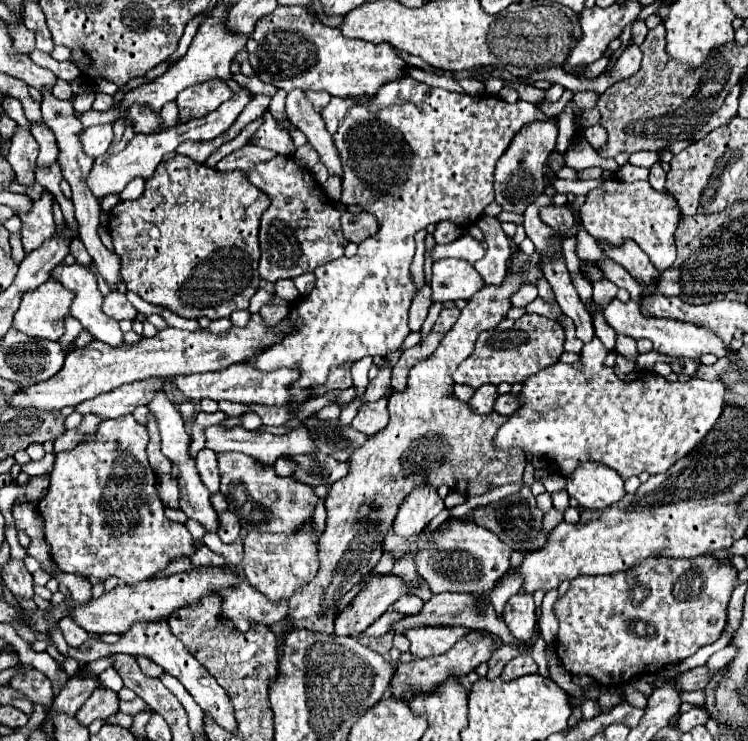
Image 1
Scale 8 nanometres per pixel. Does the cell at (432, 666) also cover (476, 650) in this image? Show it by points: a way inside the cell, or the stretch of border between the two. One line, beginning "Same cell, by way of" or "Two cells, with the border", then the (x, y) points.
Same cell, by way of (475, 649)

